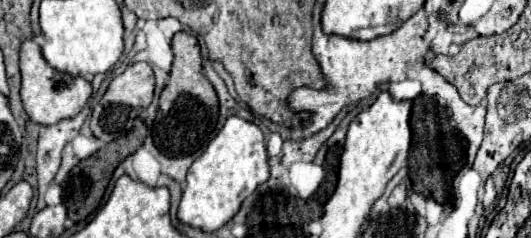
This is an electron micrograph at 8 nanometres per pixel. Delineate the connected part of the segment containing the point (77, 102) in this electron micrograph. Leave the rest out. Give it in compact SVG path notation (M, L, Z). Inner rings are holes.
M28 39L20 47L20 71L22 71L22 89L20 97L30 121L40 125L54 125L60 119L68 119L80 113L92 95L92 87L82 77L72 77L68 73L52 69L40 53L40 45L34 39Z

